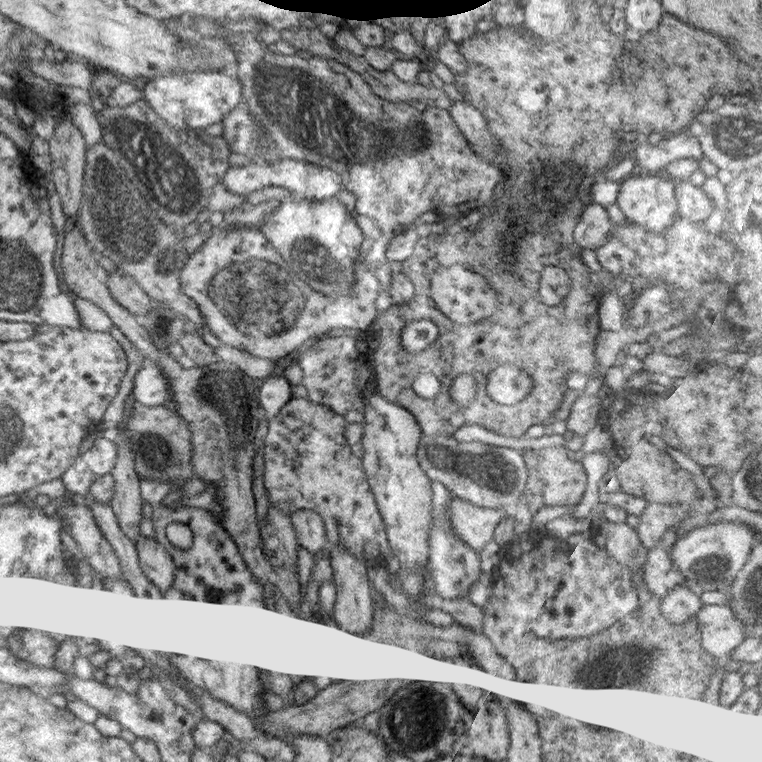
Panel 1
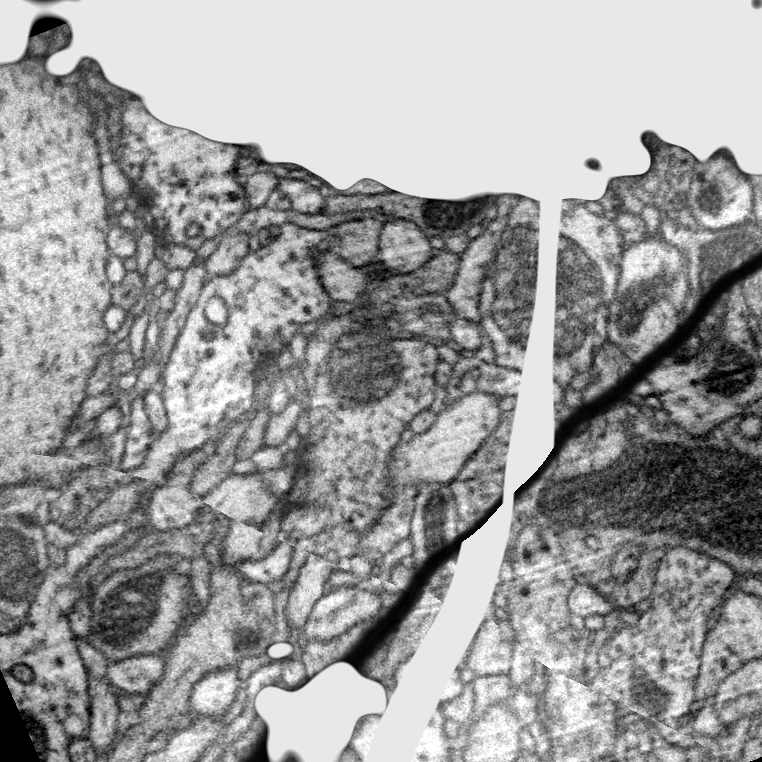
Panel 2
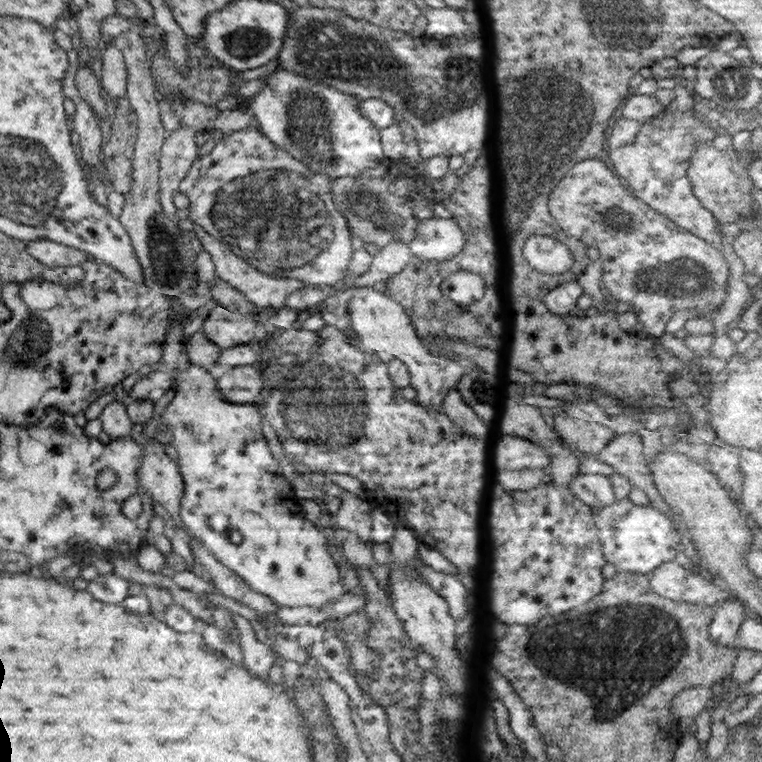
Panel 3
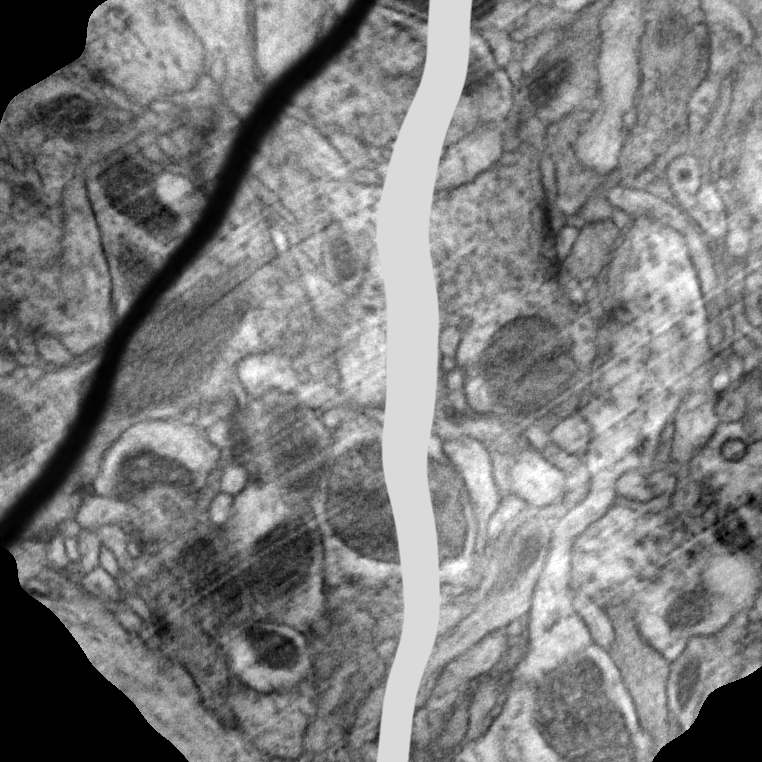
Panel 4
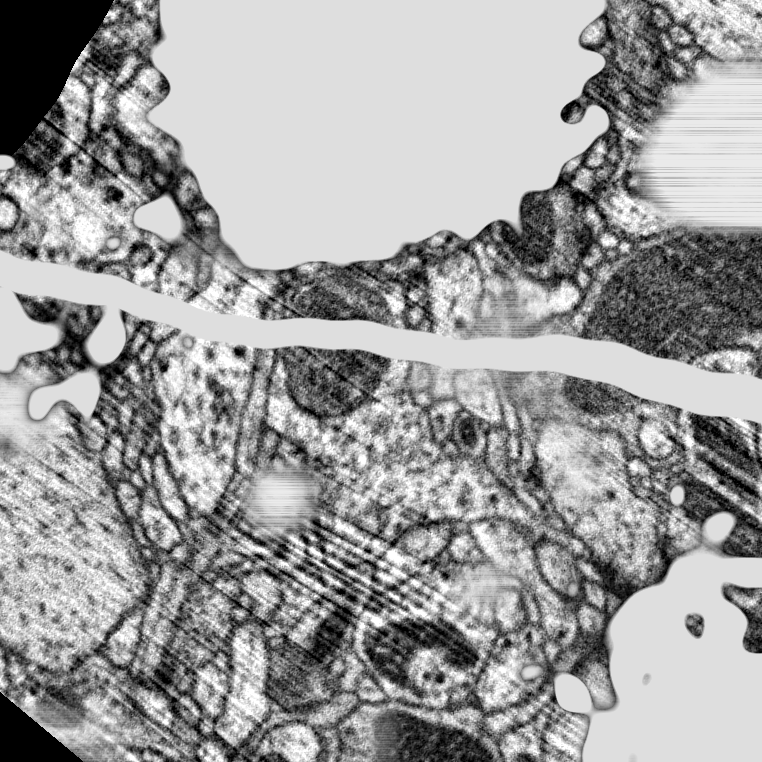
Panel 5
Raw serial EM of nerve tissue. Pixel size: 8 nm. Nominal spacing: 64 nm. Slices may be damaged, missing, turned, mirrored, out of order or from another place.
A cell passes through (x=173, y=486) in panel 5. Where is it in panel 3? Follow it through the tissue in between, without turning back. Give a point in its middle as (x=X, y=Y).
(x=228, y=584)

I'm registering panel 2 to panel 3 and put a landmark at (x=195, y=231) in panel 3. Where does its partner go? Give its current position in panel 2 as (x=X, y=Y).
(x=494, y=218)

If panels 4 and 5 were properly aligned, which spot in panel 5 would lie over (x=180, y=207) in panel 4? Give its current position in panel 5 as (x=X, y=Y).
(x=686, y=524)

